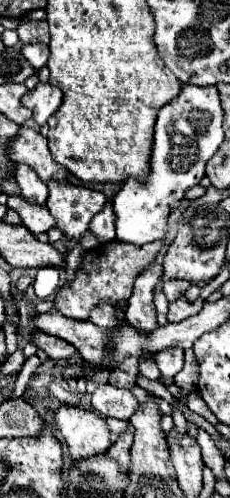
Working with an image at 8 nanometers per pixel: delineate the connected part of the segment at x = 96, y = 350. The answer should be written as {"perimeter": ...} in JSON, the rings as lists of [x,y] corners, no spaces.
{"perimeter":[[[52,309],[48,313],[36,313],[32,323],[38,331],[74,345],[76,351],[88,361],[98,361],[98,357],[106,353],[106,349],[102,349],[102,337],[106,335],[106,329],[90,325],[90,321],[74,321]]]}

